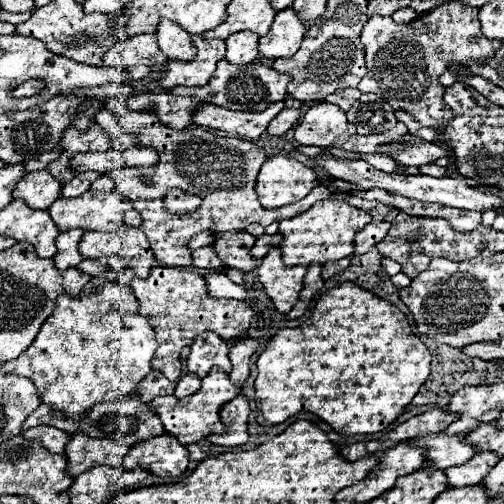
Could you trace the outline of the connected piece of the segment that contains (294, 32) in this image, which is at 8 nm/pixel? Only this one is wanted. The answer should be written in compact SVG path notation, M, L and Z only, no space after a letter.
M292 7L278 11L270 31L258 39L260 55L266 59L292 57L300 49L304 33L306 25Z

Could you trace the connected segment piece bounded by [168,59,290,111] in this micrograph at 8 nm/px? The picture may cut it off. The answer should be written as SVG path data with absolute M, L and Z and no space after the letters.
M222 59L218 63L218 69L214 71L214 75L210 77L210 81L204 87L174 87L168 89L168 93L172 95L188 95L188 97L196 97L202 103L212 103L212 105L220 105L232 111L264 111L270 103L276 103L280 99L284 99L288 95L286 85L288 85L290 75L288 73L280 73L260 61L248 63L248 65L234 65L226 59Z

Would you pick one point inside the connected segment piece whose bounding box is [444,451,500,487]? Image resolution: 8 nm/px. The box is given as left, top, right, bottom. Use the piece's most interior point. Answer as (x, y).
(472, 472)

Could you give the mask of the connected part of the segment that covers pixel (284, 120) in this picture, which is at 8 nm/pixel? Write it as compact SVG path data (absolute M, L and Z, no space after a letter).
M284 109L276 115L276 119L272 119L272 123L268 125L268 133L270 135L284 135L298 123L298 119L300 119L298 109Z

